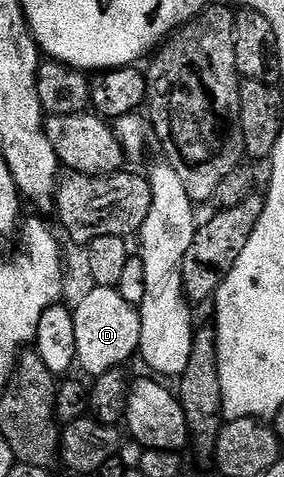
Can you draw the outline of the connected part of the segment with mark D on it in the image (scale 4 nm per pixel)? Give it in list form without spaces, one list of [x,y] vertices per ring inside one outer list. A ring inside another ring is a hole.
[[[91,287],[91,292],[73,309],[76,332],[75,358],[90,378],[103,376],[114,368],[122,368],[139,355],[142,313],[129,304],[118,288]]]

